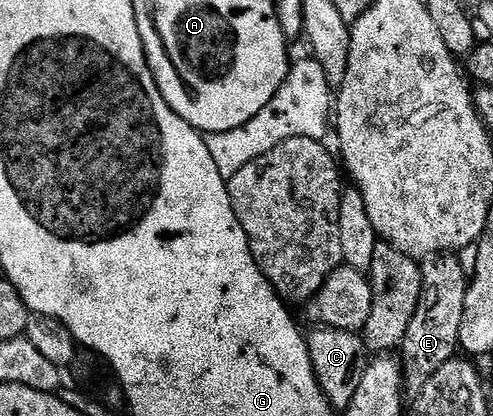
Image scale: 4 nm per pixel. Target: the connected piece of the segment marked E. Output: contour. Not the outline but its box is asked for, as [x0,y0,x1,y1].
[398,253,469,400]

